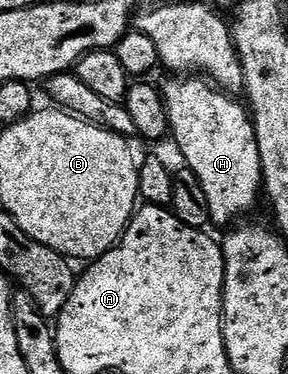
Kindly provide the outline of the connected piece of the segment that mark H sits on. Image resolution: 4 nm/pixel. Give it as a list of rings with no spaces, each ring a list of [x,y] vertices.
[[[174,76],[171,79],[171,82],[166,87],[163,85],[160,90],[170,121],[169,137],[174,138],[175,144],[178,145],[178,150],[186,161],[183,162],[185,169],[198,177],[200,188],[204,188],[204,196],[208,196],[211,223],[215,227],[229,227],[235,221],[233,218],[252,209],[258,202],[258,194],[260,198],[263,193],[260,148],[256,144],[254,123],[247,107],[241,101],[233,102],[229,93],[215,88],[209,81],[198,76],[190,76],[185,80]]]

